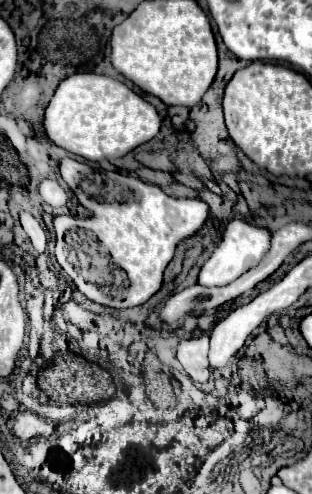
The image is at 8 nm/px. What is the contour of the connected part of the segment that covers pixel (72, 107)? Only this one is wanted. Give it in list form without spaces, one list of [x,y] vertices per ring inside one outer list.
[[[80,72],[64,78],[44,112],[44,134],[50,142],[90,162],[122,158],[136,146],[154,138],[160,130],[160,116],[152,104],[110,76]]]

